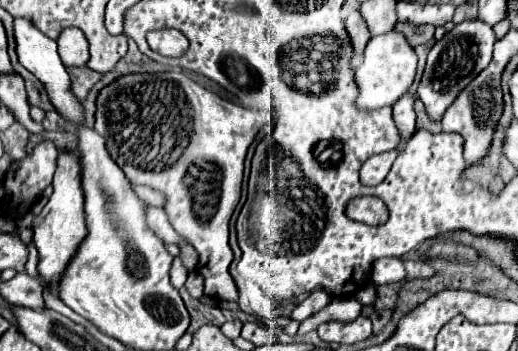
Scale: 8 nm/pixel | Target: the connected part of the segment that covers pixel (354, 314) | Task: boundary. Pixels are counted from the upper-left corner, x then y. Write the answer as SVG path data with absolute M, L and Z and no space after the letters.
M338 296L338 298L332 298L332 302L322 308L320 312L312 314L310 318L306 318L302 324L300 324L300 330L298 334L308 334L310 330L316 330L320 324L324 322L342 322L342 324L350 324L354 322L362 312L362 304L352 298L352 296Z

